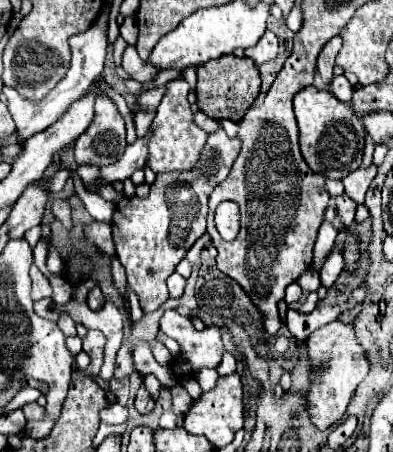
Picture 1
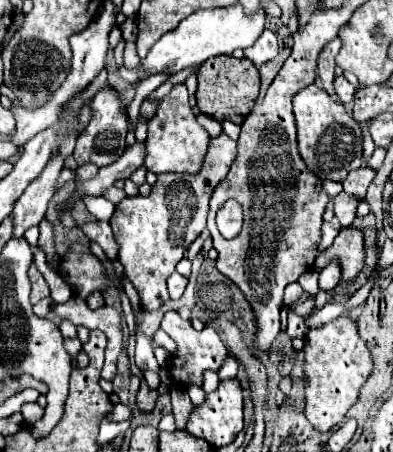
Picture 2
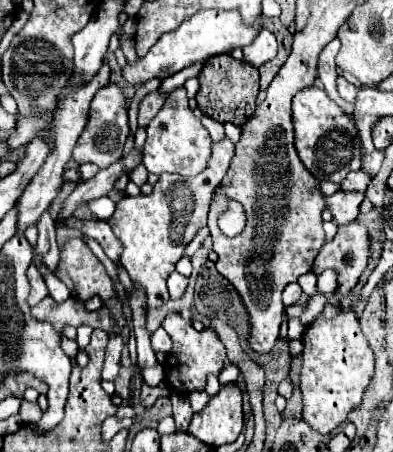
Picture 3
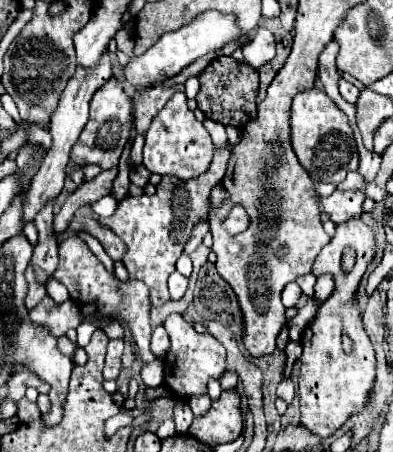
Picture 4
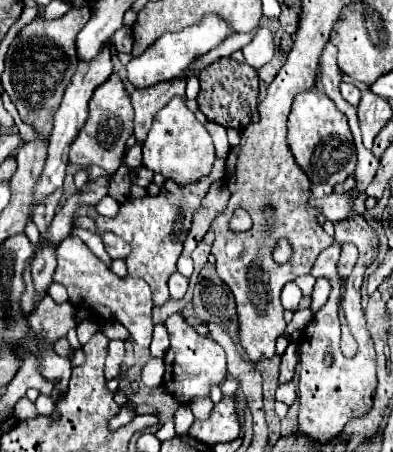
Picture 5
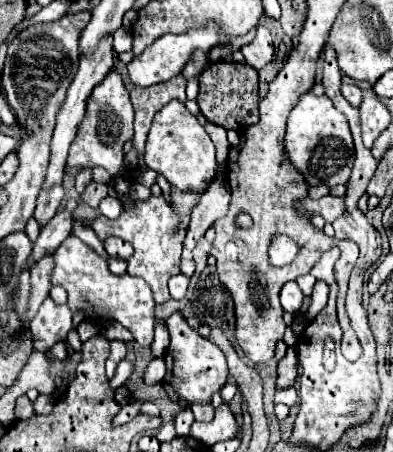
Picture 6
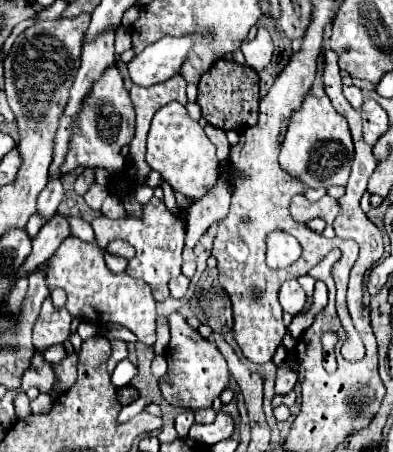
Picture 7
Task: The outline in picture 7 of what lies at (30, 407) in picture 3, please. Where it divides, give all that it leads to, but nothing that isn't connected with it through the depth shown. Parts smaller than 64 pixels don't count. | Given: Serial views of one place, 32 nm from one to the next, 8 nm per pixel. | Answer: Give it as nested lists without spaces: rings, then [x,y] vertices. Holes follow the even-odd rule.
[[[20,392],[16,398],[14,398],[14,406],[16,406],[16,418],[24,418],[24,416],[30,416],[32,414],[32,408],[30,408],[30,400],[24,392]]]

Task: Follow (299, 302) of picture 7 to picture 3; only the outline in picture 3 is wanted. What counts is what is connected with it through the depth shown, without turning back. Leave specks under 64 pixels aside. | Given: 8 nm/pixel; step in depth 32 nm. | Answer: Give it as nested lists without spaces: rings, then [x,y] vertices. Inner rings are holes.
[[[296,282],[288,284],[288,286],[284,288],[284,306],[292,306],[292,304],[296,304],[298,298],[300,298],[300,294],[302,294],[302,288],[300,288]]]

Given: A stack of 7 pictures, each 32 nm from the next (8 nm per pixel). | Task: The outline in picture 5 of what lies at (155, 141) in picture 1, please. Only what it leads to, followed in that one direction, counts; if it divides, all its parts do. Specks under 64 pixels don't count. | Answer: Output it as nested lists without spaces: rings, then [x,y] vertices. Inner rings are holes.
[[[174,96],[156,116],[148,138],[144,140],[144,166],[164,178],[176,180],[180,186],[200,180],[214,164],[214,144],[208,130],[188,110],[184,96]]]

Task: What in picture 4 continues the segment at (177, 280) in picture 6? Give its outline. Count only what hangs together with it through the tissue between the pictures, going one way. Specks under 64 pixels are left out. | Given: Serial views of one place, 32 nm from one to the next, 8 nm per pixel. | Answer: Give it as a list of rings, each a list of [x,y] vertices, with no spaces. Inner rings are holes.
[[[174,272],[170,274],[168,278],[168,288],[170,288],[170,298],[172,300],[180,300],[188,288],[188,278],[182,276],[180,272]]]

